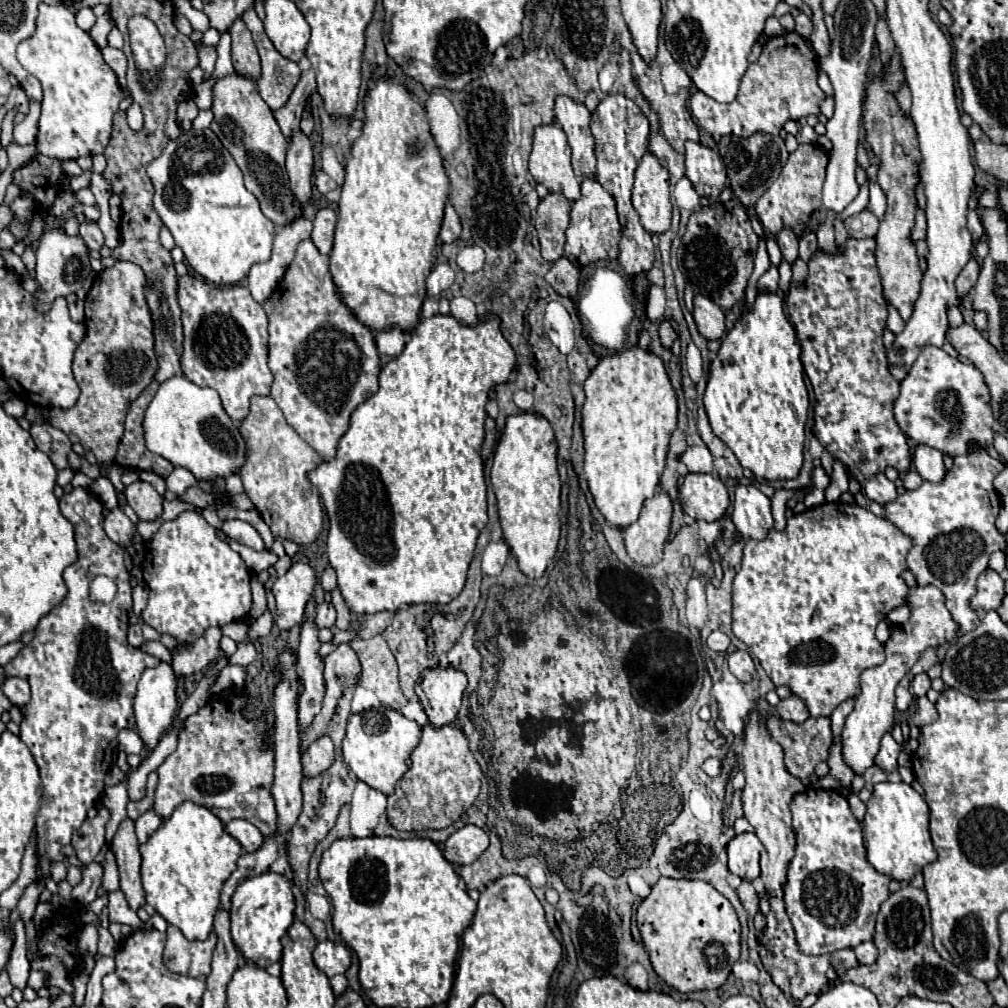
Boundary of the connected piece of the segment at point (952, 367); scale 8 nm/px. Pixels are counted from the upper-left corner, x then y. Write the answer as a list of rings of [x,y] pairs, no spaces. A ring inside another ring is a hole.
[[[929,345],[901,381],[893,415],[899,429],[915,445],[929,445],[943,455],[957,457],[969,453],[969,443],[977,443],[983,449],[993,445],[993,411],[989,397],[989,387],[973,363],[961,363],[943,349]],[[953,415],[959,415],[959,423],[953,423]]]

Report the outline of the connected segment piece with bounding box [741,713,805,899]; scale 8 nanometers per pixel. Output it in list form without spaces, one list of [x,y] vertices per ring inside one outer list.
[[[751,713],[749,725],[743,741],[743,761],[745,761],[745,787],[743,787],[743,811],[745,819],[755,827],[757,837],[765,845],[760,855],[761,881],[765,887],[765,897],[783,897],[785,877],[789,861],[795,853],[795,833],[791,827],[791,799],[805,789],[805,785],[795,779],[783,765],[783,749],[775,743],[761,723],[759,713]]]

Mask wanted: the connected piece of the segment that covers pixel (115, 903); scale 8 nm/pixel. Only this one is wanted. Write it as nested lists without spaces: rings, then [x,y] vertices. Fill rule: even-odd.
[[[121,891],[109,893],[109,905],[107,905],[107,909],[109,909],[109,921],[111,923],[131,925],[133,929],[141,929],[143,927],[143,923],[137,917],[137,913],[129,909],[129,905],[125,901],[125,895]]]

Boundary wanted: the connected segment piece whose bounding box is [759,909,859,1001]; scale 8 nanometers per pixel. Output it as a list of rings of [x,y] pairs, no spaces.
[[[783,909],[771,911],[767,915],[767,929],[765,929],[763,937],[759,939],[759,945],[761,945],[761,949],[759,949],[761,963],[773,977],[773,983],[777,987],[781,987],[787,996],[793,997],[797,1001],[801,1001],[809,993],[813,993],[813,995],[827,993],[829,989],[833,989],[833,985],[837,985],[837,979],[843,977],[847,969],[859,965],[853,949],[841,949],[841,951],[821,955],[821,957],[801,953],[793,927],[791,927],[791,921]]]

